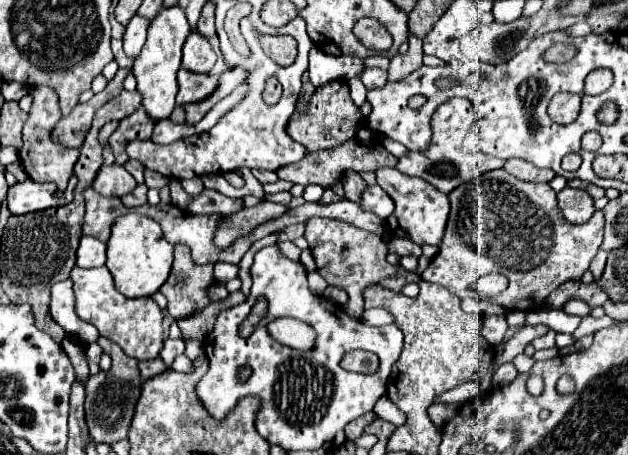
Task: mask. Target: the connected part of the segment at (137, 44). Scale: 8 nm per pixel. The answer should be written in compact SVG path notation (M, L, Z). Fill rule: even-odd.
M134 16L128 26L126 26L126 32L124 32L124 52L130 56L130 58L136 58L146 42L146 30L148 30L148 24L152 20L148 18L142 18L142 16Z

